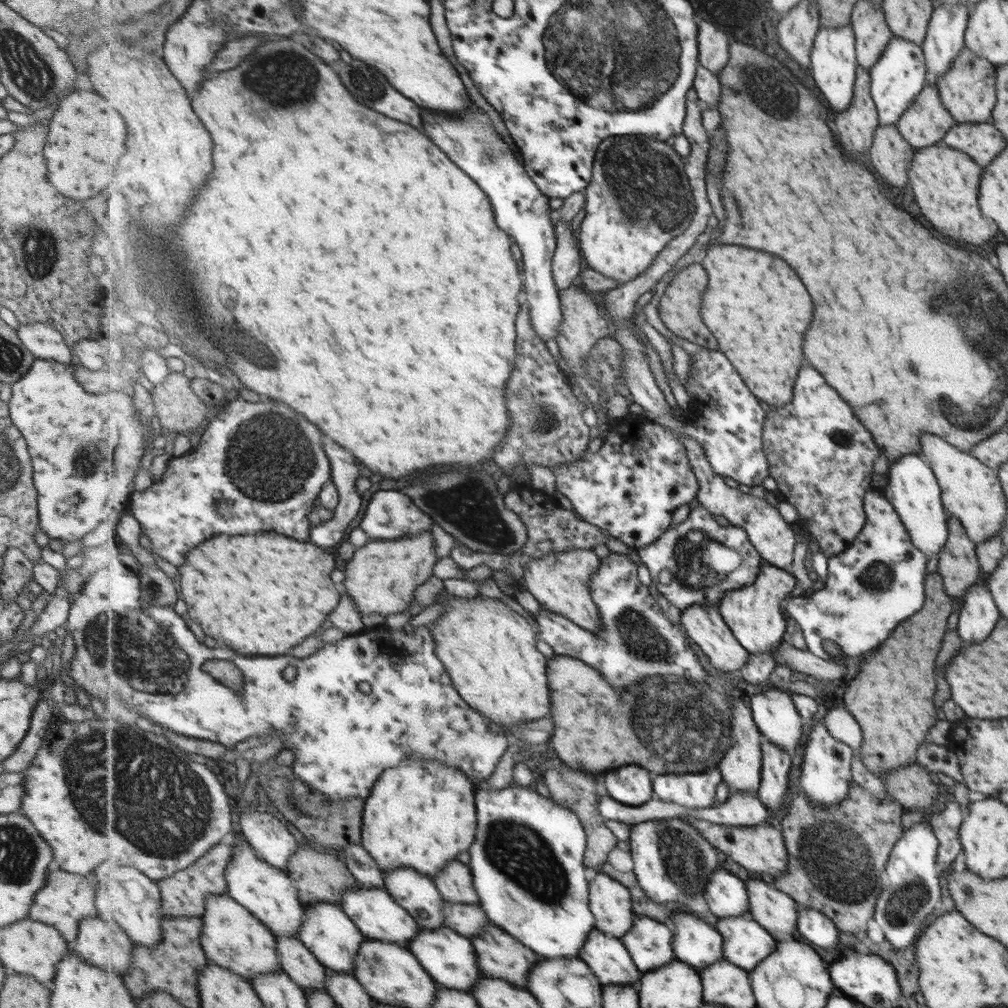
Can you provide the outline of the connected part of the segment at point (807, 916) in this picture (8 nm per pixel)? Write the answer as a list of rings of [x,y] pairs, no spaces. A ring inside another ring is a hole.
[[[797,906],[796,930],[811,944],[819,948],[833,948],[839,936],[839,930],[818,910]]]

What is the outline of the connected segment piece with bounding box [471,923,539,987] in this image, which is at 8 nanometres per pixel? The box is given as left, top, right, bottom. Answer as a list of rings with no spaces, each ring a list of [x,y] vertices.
[[[489,923],[476,937],[471,938],[480,969],[485,976],[505,978],[518,987],[527,986],[529,970],[539,962],[537,953],[493,924]]]

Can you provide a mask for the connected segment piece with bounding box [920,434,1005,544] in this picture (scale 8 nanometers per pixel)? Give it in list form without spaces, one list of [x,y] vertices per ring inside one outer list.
[[[925,434],[921,436],[921,440],[925,440],[925,446],[921,446],[920,455],[925,456],[925,460],[929,462],[929,468],[941,488],[943,508],[960,520],[969,540],[975,544],[998,536],[1003,524],[1001,520],[1005,518],[1005,497],[1003,486],[992,468],[977,460],[971,453],[961,452],[961,449],[955,448],[948,441],[941,440],[939,436]]]

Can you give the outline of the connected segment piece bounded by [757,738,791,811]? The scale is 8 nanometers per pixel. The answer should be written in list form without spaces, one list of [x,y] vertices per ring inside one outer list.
[[[763,739],[764,746],[764,768],[763,780],[757,790],[758,796],[772,811],[777,808],[783,800],[783,794],[787,790],[787,772],[789,772],[789,756],[781,748],[775,748]]]

